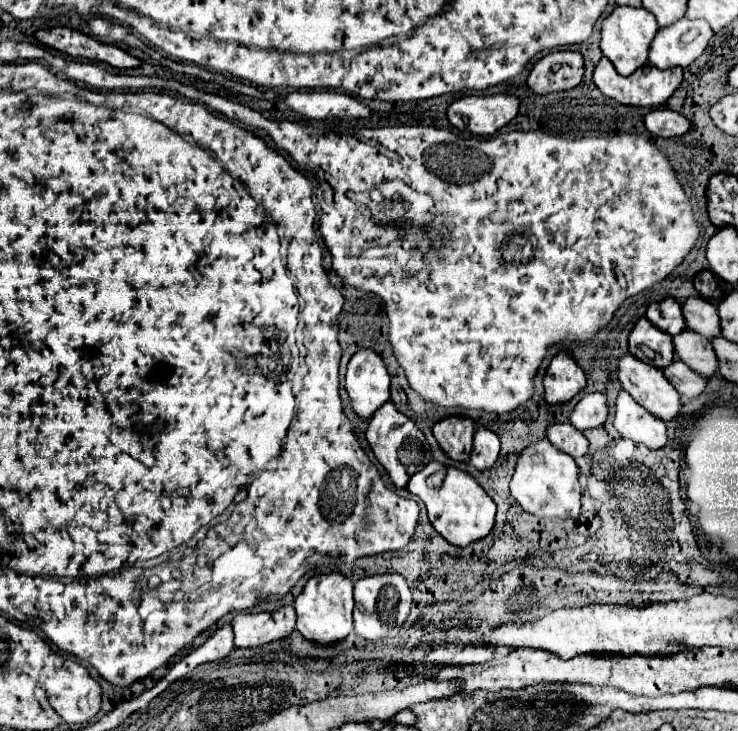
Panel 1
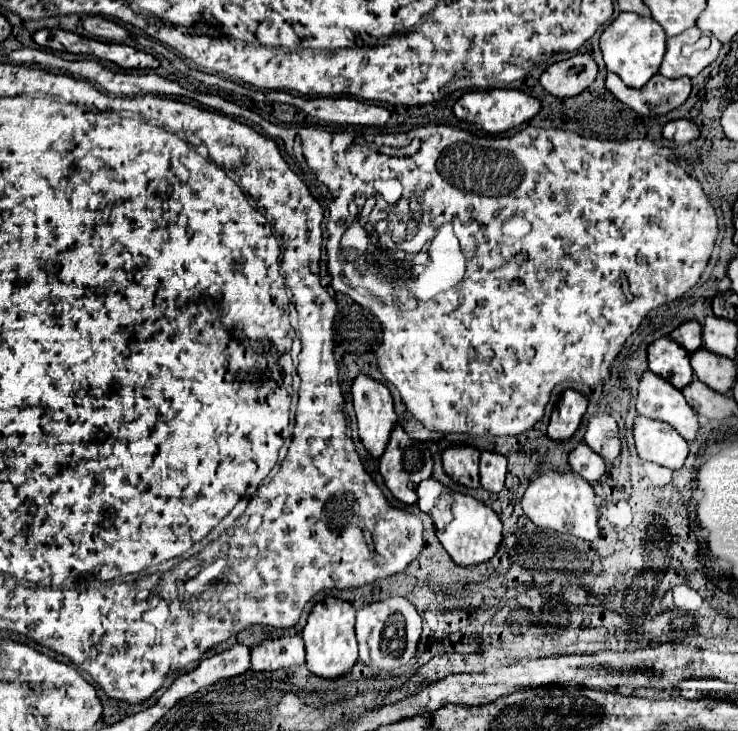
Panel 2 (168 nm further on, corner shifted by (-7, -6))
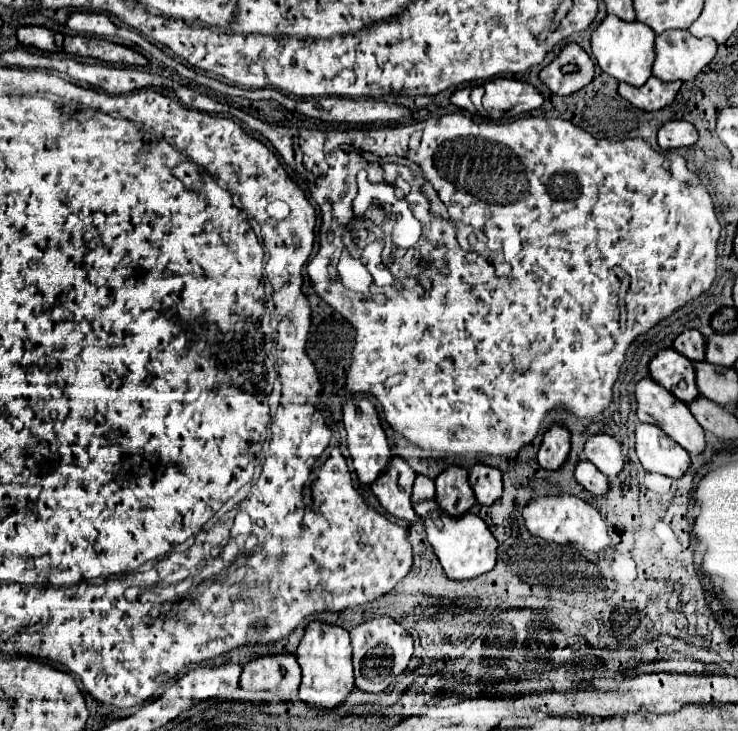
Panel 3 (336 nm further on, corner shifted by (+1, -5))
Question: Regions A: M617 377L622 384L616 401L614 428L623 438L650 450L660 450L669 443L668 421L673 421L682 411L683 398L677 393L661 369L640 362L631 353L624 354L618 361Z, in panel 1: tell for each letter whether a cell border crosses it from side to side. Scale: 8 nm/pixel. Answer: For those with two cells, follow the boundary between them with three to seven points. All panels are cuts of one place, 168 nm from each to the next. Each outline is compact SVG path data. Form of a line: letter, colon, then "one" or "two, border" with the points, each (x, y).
A: two, border (622, 389), (645, 409), (666, 423)

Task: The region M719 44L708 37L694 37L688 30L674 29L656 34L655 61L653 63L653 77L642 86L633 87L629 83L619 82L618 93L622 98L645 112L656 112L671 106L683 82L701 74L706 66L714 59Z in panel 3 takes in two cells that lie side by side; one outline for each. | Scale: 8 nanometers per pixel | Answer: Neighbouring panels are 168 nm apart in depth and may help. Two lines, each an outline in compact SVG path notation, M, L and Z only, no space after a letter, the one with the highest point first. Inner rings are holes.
M674 29L656 34L655 61L653 63L653 76L664 82L689 80L701 74L706 66L714 59L719 44L708 37L694 37L688 30Z
M650 77L642 86L633 87L629 83L619 82L618 93L622 98L645 112L656 112L671 106L683 81L664 82Z

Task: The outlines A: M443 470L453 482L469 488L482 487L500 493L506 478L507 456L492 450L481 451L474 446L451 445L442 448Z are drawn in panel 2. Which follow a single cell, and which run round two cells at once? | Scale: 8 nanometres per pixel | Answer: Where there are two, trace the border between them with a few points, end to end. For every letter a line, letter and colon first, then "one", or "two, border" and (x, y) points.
A: two, border (481, 453), (478, 462), (478, 476), (481, 486)

